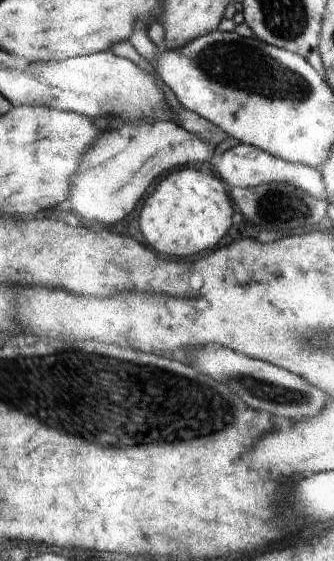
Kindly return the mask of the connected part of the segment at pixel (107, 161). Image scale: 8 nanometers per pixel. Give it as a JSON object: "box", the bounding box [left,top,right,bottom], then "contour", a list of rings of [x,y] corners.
{"box":[56,119,215,225],"contour":[[[138,119],[138,121],[134,121],[134,123],[130,123],[130,121],[124,122],[118,129],[108,129],[104,135],[100,135],[100,139],[96,139],[96,143],[90,147],[90,151],[80,159],[79,169],[76,169],[76,175],[72,175],[72,187],[70,187],[70,191],[68,191],[68,199],[62,203],[62,207],[56,207],[56,209],[62,209],[62,211],[68,211],[68,209],[70,209],[74,215],[78,215],[78,217],[82,217],[82,219],[86,219],[86,221],[90,221],[90,223],[96,223],[96,221],[98,221],[100,225],[114,225],[114,223],[122,221],[122,219],[138,205],[138,201],[146,195],[144,189],[146,189],[148,185],[152,185],[154,179],[158,179],[158,177],[160,177],[162,173],[166,173],[166,171],[172,171],[172,169],[178,169],[178,167],[186,168],[186,165],[190,165],[190,163],[194,165],[208,164],[210,158],[214,155],[214,149],[215,147],[208,145],[206,141],[202,141],[198,135],[194,135],[194,133],[189,132],[174,121],[148,121],[148,119]]]}

